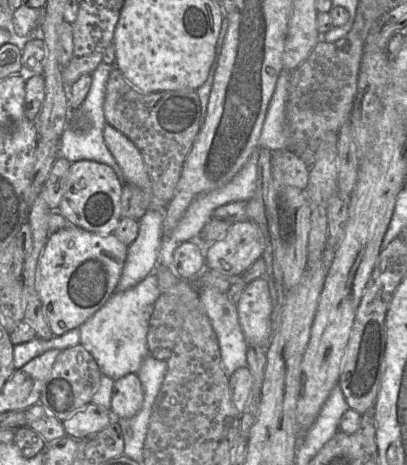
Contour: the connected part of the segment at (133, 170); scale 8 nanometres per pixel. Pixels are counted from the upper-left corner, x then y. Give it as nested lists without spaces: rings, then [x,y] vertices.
[[[107,122],[104,125],[103,138],[109,151],[120,166],[125,182],[137,186],[147,195],[147,210],[164,211],[167,204],[154,197],[143,157],[134,143]]]

